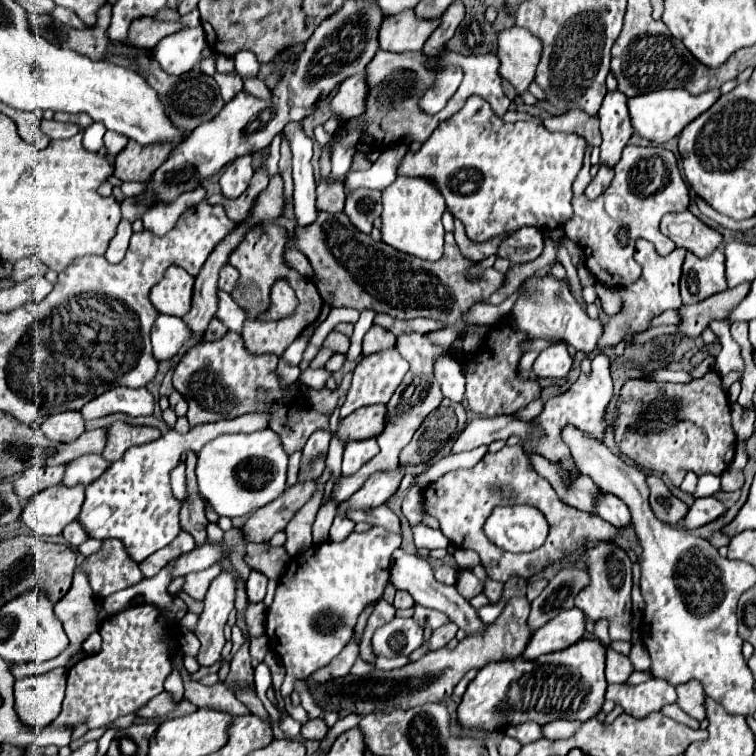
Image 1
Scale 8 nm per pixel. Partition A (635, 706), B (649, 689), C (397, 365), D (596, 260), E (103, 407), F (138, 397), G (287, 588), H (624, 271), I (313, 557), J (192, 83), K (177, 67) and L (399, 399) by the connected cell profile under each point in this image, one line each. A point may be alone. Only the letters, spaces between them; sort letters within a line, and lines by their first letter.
A B
C
D H
E F
G I
J
K
L

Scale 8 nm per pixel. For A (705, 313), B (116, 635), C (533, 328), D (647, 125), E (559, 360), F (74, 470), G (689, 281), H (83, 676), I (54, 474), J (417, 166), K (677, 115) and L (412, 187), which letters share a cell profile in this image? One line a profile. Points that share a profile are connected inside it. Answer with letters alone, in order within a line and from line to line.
A
B H
C
D K
E
F
G
I
J
L

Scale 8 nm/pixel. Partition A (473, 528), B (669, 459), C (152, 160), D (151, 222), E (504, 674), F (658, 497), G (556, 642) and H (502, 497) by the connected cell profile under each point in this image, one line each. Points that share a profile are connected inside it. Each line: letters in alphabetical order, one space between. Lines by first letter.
A H
B
C
D
E
F
G

